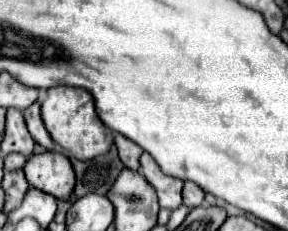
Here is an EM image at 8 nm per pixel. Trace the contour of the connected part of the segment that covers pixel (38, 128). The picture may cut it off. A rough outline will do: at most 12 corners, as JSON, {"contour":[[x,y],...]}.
{"contour":[[39,103],[23,111],[31,137],[45,149],[53,149],[43,125]]}

